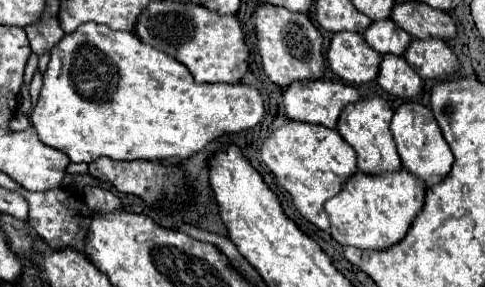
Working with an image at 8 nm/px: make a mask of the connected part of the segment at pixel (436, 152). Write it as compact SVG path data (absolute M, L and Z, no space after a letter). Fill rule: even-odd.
M414 101L402 103L394 111L394 117L392 117L392 123L390 123L390 131L394 135L402 165L408 171L412 171L416 177L420 177L426 185L434 185L442 177L446 177L446 173L452 167L454 157L452 157L452 151L448 147L448 143L444 141L444 137L440 133L440 127L438 127L432 111L426 105L414 103Z

